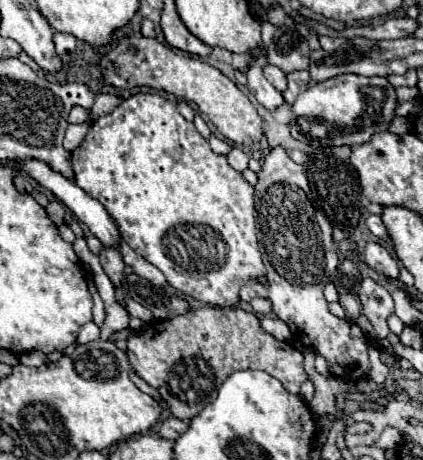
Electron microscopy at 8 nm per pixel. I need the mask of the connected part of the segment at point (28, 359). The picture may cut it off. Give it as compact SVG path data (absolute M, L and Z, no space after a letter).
M39 351L24 352L20 355L21 364L31 367L39 367L45 363L47 355Z

